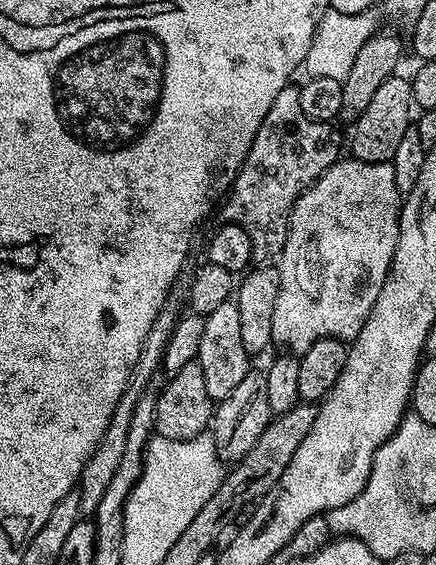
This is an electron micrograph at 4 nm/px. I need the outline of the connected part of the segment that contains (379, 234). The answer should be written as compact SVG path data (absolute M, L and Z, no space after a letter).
M339 159L335 164L328 169L325 174L316 181L316 183L306 189L305 194L294 203L293 210L289 212L289 230L285 236L285 246L281 248L281 255L279 258L279 268L281 270L281 282L279 283L279 299L275 299L275 319L271 323L271 335L273 336L273 345L279 347L282 345L282 350L288 351L293 355L300 355L307 352L311 345L318 341L319 339L327 339L328 337L334 337L340 341L346 343L352 342L359 335L359 331L363 327L363 323L367 323L367 315L371 315L371 307L375 307L375 299L379 299L379 291L383 291L383 283L387 279L389 274L389 268L393 262L393 256L395 255L395 247L397 246L397 240L399 239L399 219L401 218L401 207L402 202L399 200L399 194L397 188L395 187L395 171L393 170L392 164L390 162L384 161L383 163L363 163L362 161L356 159Z

